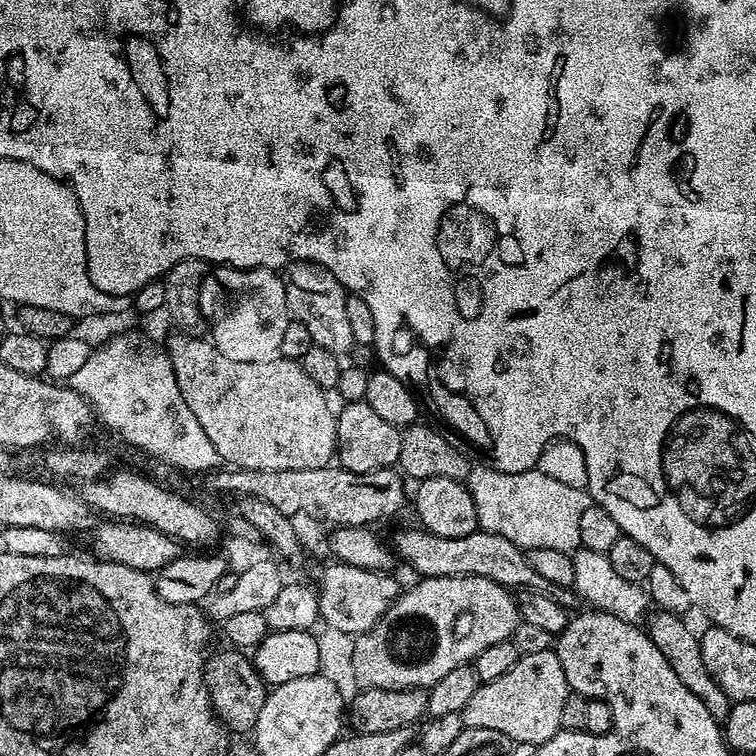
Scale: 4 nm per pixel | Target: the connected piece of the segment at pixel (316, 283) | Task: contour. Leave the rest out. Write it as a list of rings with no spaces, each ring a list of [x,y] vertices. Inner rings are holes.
[[[292,260],[283,269],[282,279],[285,286],[286,306],[291,312],[291,319],[302,322],[302,326],[306,326],[313,345],[337,354],[348,354],[354,345],[350,332],[350,321],[346,315],[349,293],[338,282],[338,278],[334,278],[334,274],[330,274],[330,270],[326,270],[321,264],[311,264],[309,260]]]

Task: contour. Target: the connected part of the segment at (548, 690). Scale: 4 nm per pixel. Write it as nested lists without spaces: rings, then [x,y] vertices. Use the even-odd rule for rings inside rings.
[[[552,648],[542,650],[541,653],[526,653],[502,674],[502,678],[494,678],[494,682],[480,684],[478,690],[466,702],[466,706],[460,712],[464,720],[465,728],[477,728],[478,730],[498,730],[513,745],[532,744],[539,746],[550,738],[554,738],[556,732],[561,731],[562,706],[566,703],[569,694],[566,682],[566,670],[562,670],[562,662],[558,662],[558,654]]]

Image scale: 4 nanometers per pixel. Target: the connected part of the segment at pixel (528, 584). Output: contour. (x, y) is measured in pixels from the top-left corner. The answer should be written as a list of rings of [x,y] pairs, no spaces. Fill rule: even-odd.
[[[419,526],[404,528],[396,536],[394,552],[413,568],[417,577],[433,576],[477,576],[490,578],[490,582],[500,584],[509,590],[527,590],[548,596],[555,604],[571,605],[574,600],[572,588],[554,586],[554,582],[546,582],[530,566],[525,549],[514,546],[510,538],[502,538],[502,534],[490,534],[477,530],[462,538],[442,538],[432,532],[425,532]]]

